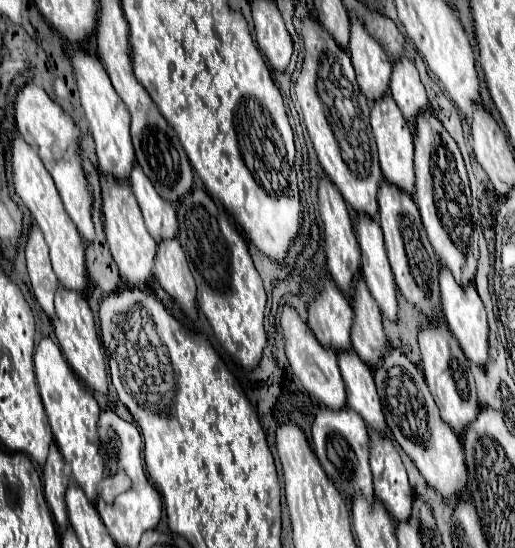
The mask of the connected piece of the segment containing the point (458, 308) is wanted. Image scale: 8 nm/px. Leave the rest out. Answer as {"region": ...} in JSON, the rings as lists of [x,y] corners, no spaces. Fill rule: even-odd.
{"region":[[[443,267],[441,275],[439,275],[439,283],[441,283],[441,305],[443,305],[443,313],[447,319],[447,325],[451,327],[451,333],[455,335],[455,339],[459,341],[461,349],[467,353],[467,359],[471,363],[477,365],[485,365],[487,361],[487,335],[489,335],[489,325],[487,325],[487,311],[481,303],[481,297],[477,293],[467,293],[463,289],[463,285],[459,285],[453,279],[453,273]]]}

